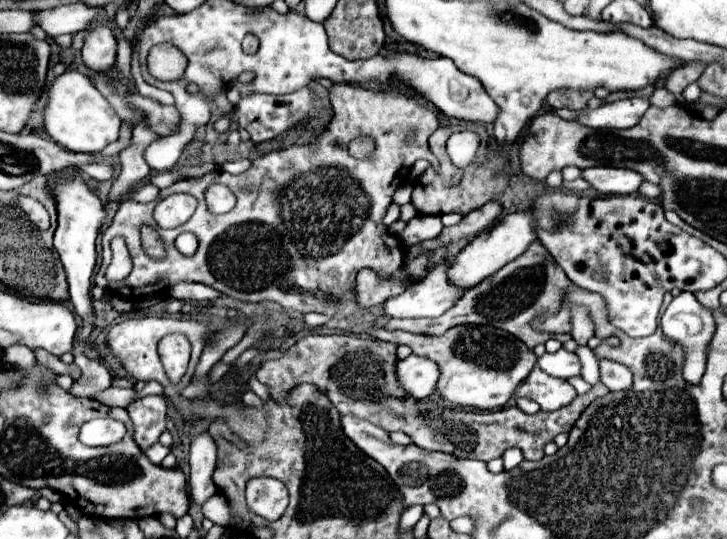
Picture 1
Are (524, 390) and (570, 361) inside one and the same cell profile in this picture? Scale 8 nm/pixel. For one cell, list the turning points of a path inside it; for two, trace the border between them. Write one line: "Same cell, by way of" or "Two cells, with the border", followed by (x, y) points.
Two cells, with the border (536, 365), (539, 365), (539, 368), (541, 368), (543, 372), (546, 372), (551, 376), (556, 376), (557, 378), (562, 378), (569, 381)

